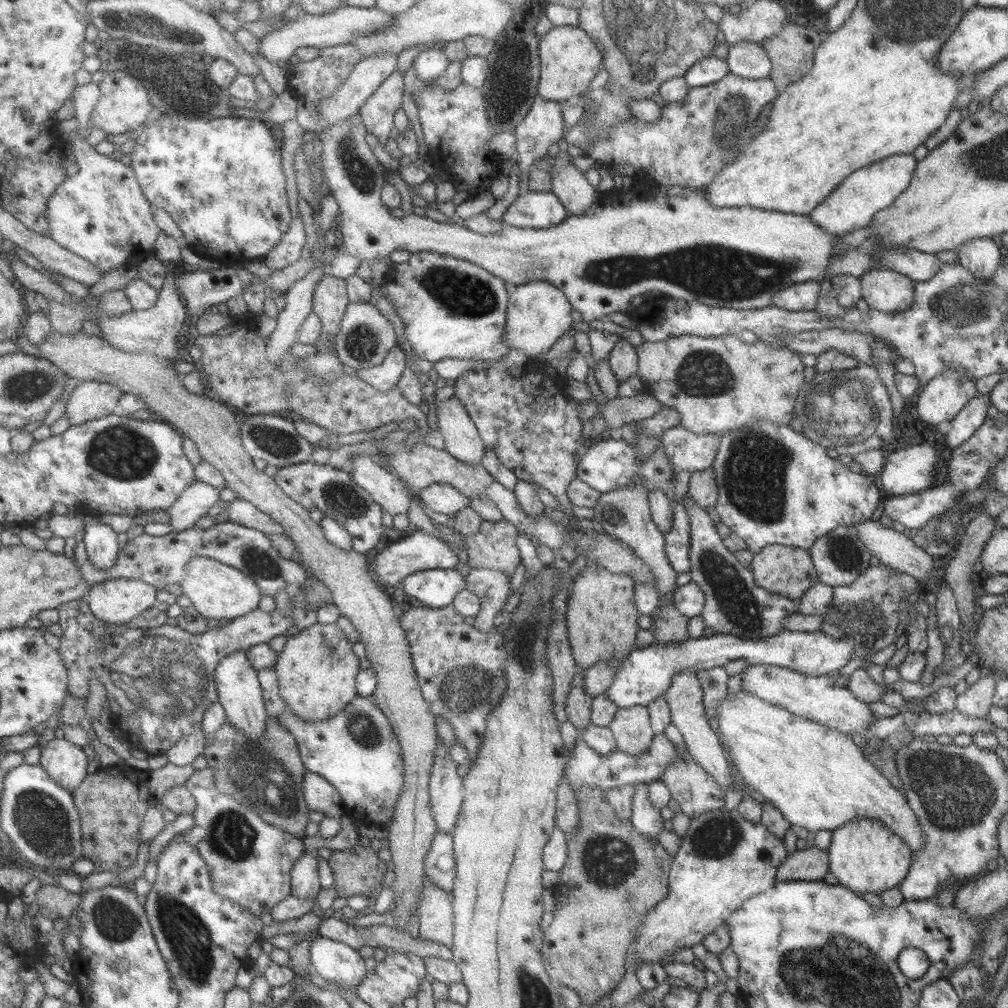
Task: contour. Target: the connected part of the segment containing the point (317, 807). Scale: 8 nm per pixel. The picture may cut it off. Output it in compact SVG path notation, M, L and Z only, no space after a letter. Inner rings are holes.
M307 771L304 793L312 810L322 812L327 817L340 818L340 816L345 815L346 808L338 788L320 774Z

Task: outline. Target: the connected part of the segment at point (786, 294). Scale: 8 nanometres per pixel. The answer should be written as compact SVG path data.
M812 280L791 284L777 291L770 304L787 311L814 310L820 286L819 282Z

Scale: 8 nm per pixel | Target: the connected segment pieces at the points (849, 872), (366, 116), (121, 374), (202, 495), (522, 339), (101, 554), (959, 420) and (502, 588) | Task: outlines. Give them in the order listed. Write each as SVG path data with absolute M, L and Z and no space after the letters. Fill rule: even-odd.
M854 818L832 831L828 854L828 869L837 878L837 884L863 897L865 893L879 893L896 888L911 866L909 847L878 820Z
M395 69L373 91L373 96L360 108L361 118L367 127L379 140L381 146L387 143L393 125L393 112L401 107L403 100L403 75Z
M52 332L40 346L43 358L49 359L70 378L77 381L110 382L123 392L133 393L146 400L148 409L155 417L171 423L180 432L191 437L199 446L202 457L221 471L227 484L241 499L248 500L270 514L281 523L297 548L297 558L303 559L305 566L312 570L331 590L333 603L340 615L351 621L367 648L368 660L373 668L376 686L373 696L376 704L392 724L405 764L405 787L394 806L394 816L387 828L388 848L394 864L395 879L389 888L393 892L395 923L393 928L407 932L406 921L409 910L415 908L423 886L424 856L431 848L436 834L435 816L431 809L431 794L428 792L428 776L431 774L433 756L437 750L435 717L428 702L421 696L405 632L399 628L399 620L391 610L391 602L373 582L370 574L370 557L355 550L341 550L327 540L320 523L311 519L309 511L293 500L276 483L273 476L257 470L253 464L252 452L248 452L242 440L241 425L237 414L229 406L210 395L192 393L183 382L181 374L173 368L174 360L166 360L147 352L125 352L109 344L101 335L61 334Z
M197 480L190 484L184 494L167 511L171 515L169 524L175 531L184 531L195 527L207 512L222 500L222 489Z
M531 280L526 284L513 286L508 295L504 343L510 349L521 350L528 360L547 358L553 343L572 328L572 322L576 319L566 296L545 280Z
M83 516L86 520L84 530L84 543L88 553L88 559L98 568L107 570L118 562L118 556L122 546L119 546L119 533L103 524L94 516Z
M977 394L950 421L950 430L945 435L948 449L959 446L969 438L987 417L987 406L990 404L988 394Z
M470 568L465 578L465 589L478 596L481 602L481 612L477 612L472 625L477 631L487 632L494 628L493 619L510 589L509 576L498 570Z

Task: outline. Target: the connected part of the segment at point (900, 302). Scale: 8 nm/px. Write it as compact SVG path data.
M869 268L860 278L861 298L879 312L903 312L914 297L914 283L888 269Z

